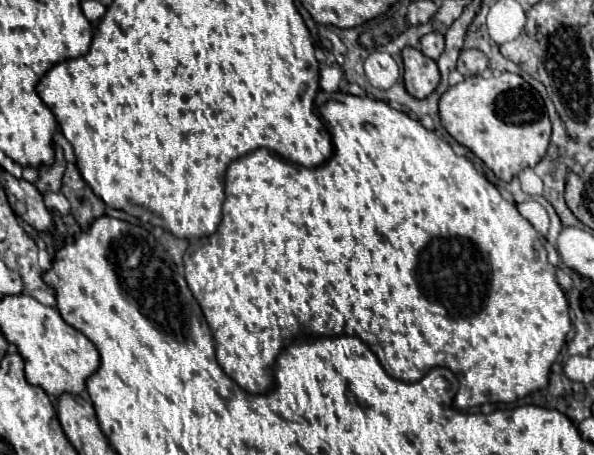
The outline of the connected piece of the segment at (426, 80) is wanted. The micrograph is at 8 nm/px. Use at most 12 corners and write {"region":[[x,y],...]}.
{"region":[[406,47],[404,85],[426,99],[440,83],[438,65]]}

